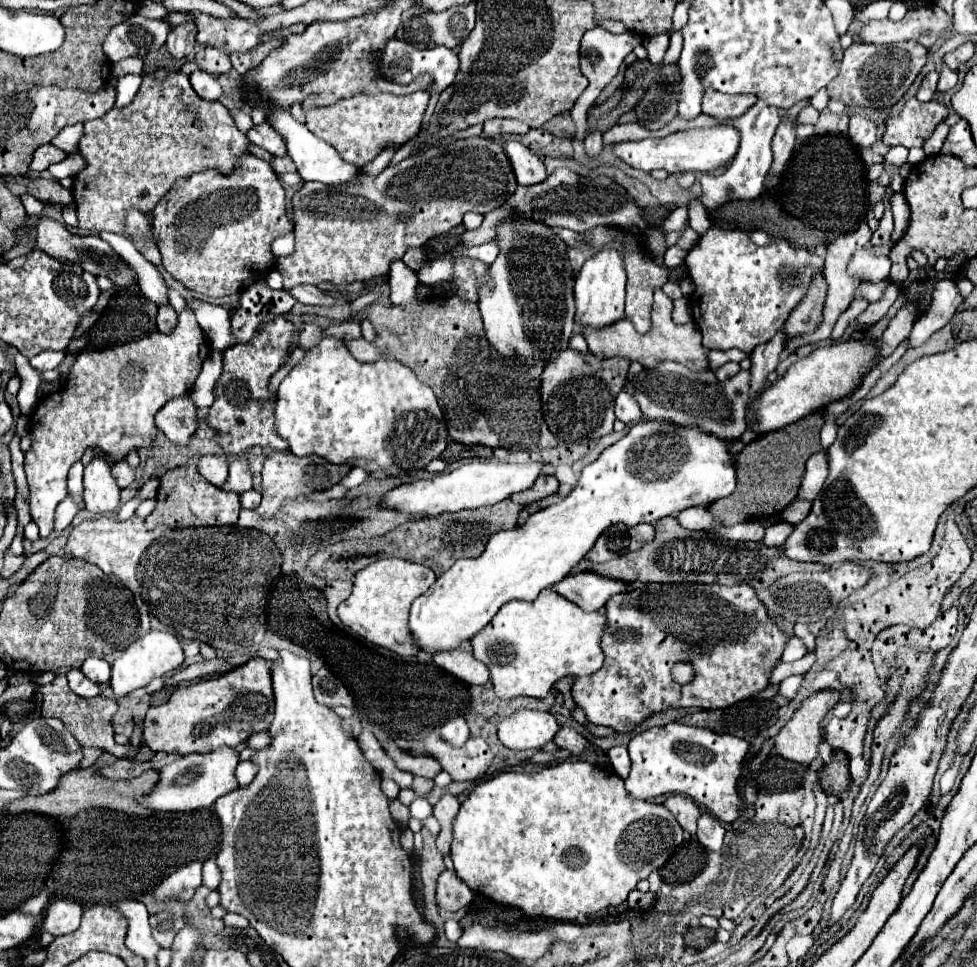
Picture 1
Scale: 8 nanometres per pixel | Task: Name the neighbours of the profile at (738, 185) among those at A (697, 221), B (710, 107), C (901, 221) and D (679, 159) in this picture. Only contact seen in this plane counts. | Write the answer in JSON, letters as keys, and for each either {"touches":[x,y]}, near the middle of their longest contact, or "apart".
{"A":{"touches":[703,205]},"B":{"touches":[745,111]},"C":"apart","D":{"touches":[733,158]}}

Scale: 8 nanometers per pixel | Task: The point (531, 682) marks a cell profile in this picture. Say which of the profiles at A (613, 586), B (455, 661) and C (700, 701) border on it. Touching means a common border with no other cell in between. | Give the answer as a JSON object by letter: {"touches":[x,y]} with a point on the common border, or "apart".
{"A":{"touches":[574,602]},"B":{"touches":[480,660]},"C":{"touches":[600,646]}}

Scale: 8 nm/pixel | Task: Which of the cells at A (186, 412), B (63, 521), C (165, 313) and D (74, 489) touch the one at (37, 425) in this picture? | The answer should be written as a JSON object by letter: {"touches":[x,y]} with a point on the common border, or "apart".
{"A":{"touches":[163,406]},"B":{"touches":[55,512]},"C":{"touches":[174,327]},"D":{"touches":[67,476]}}

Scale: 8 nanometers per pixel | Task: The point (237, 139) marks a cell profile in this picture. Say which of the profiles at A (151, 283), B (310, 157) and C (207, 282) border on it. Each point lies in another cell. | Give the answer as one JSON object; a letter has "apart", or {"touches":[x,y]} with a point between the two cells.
{"A":{"touches":[112,231]},"B":"apart","C":{"touches":[193,174]}}

